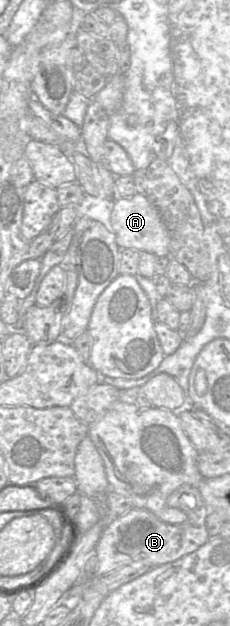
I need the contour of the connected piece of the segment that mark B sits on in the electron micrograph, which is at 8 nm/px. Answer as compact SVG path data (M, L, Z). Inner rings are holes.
M197 485L180 486L168 497L167 504L185 511L188 514L187 521L180 524L166 523L151 511L135 507L124 515L112 516L95 548L98 567L92 576L103 576L133 563L155 567L173 562L194 552L210 539L206 527L209 510Z

